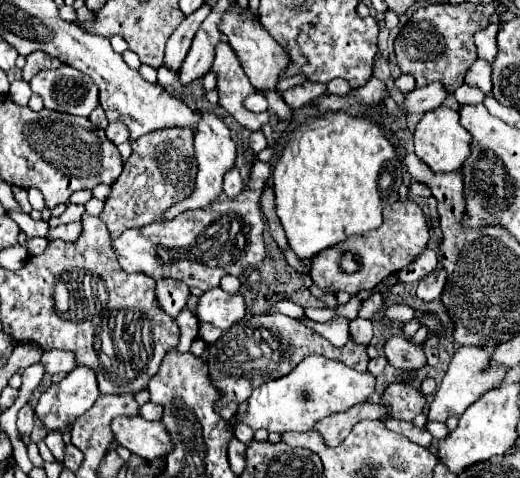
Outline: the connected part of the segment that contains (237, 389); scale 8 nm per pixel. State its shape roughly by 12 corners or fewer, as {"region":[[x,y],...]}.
{"region":[[282,313],[250,315],[206,343],[216,413],[308,355],[366,371],[366,347],[338,349]]}

